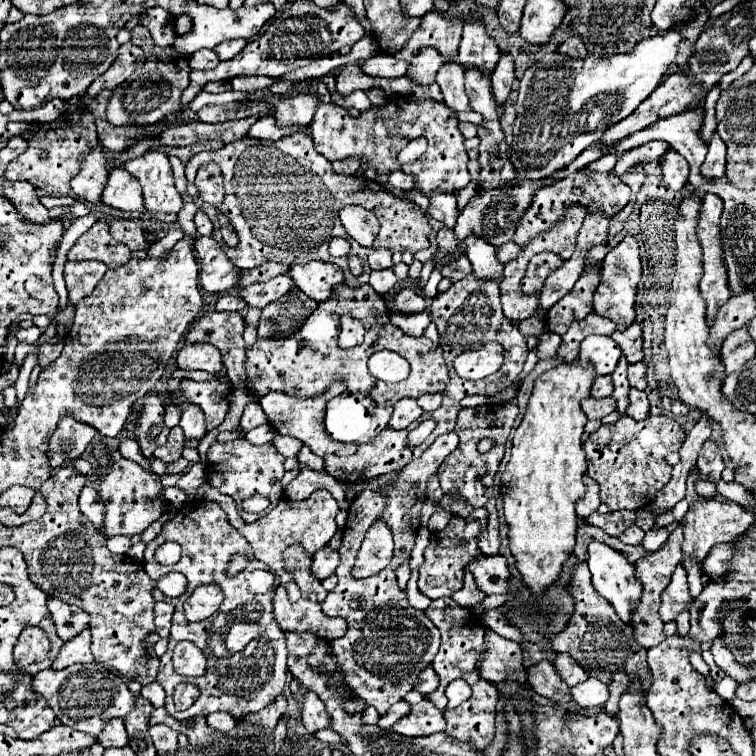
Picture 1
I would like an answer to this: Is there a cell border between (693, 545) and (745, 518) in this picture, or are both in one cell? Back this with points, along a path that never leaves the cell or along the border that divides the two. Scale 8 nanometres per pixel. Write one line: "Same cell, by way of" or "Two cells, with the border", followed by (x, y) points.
Same cell, by way of (728, 527)

